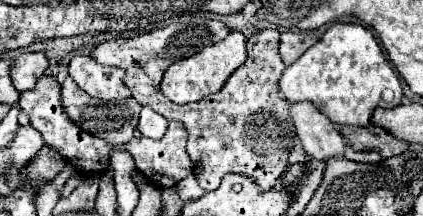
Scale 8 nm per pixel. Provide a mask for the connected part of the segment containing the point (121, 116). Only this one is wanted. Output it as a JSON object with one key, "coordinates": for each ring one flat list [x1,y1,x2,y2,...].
{"coordinates":[[67,78,61,90,61,96,71,96,71,120,75,124,79,124,79,128,83,128,85,132,107,140,111,146,123,146,133,138,133,132,137,128,137,120,139,120,139,112,141,112,141,104,135,98,127,98,121,102,101,102,91,98,87,92,83,92,73,78]]}

